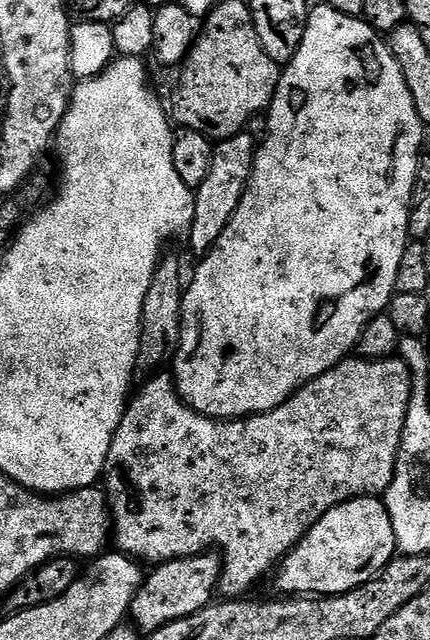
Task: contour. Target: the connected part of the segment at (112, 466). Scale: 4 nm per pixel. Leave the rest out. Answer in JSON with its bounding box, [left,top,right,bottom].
[106,356,412,598]

